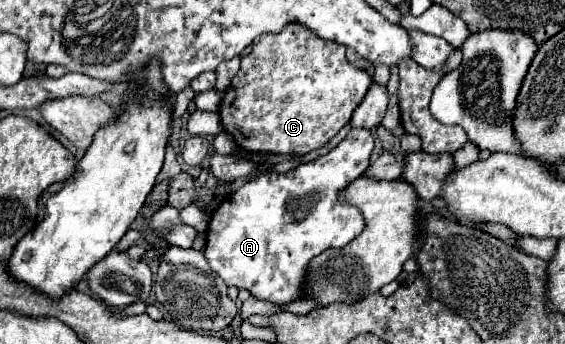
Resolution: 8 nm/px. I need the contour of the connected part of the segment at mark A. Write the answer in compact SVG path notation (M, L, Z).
M352 128L335 148L312 162L300 164L284 174L264 174L234 194L226 196L224 202L214 210L208 232L204 256L208 266L228 284L236 288L246 288L254 298L272 304L290 304L300 298L300 286L304 284L308 262L328 248L342 248L352 242L364 230L364 218L356 206L342 202L340 192L366 172L374 148L374 138L370 130Z

